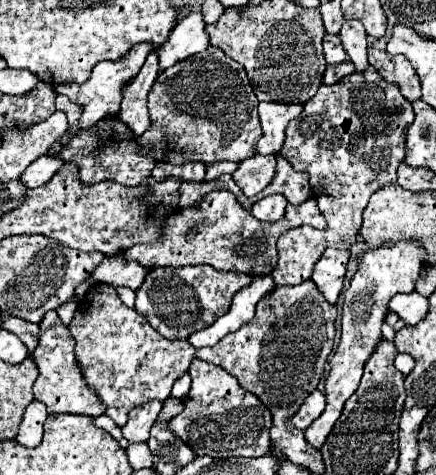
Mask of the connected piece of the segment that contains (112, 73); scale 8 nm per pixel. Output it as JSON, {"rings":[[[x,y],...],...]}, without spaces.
{"rings":[[[141,43],[141,45],[135,45],[135,47],[133,47],[121,61],[103,61],[103,63],[99,63],[99,65],[93,69],[89,81],[85,81],[85,83],[81,83],[81,85],[79,85],[79,83],[65,83],[65,85],[57,85],[57,87],[55,87],[57,93],[61,93],[61,95],[69,97],[69,101],[77,103],[77,105],[83,109],[83,113],[81,113],[79,125],[71,127],[59,141],[55,141],[55,143],[49,147],[49,151],[47,151],[49,157],[61,159],[61,151],[63,151],[63,147],[69,143],[69,139],[75,137],[75,133],[79,133],[81,129],[83,129],[83,131],[85,131],[85,129],[91,129],[101,117],[117,115],[119,103],[121,103],[121,99],[123,99],[123,95],[121,95],[121,79],[127,81],[129,77],[135,77],[135,75],[139,73],[139,69],[143,67],[147,55],[149,55],[153,49],[155,49],[153,43]]]}

